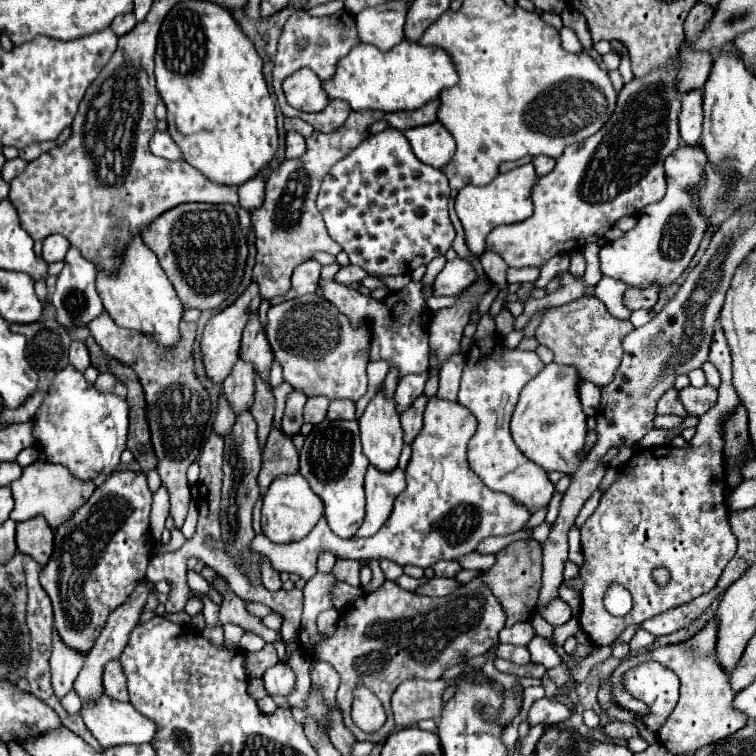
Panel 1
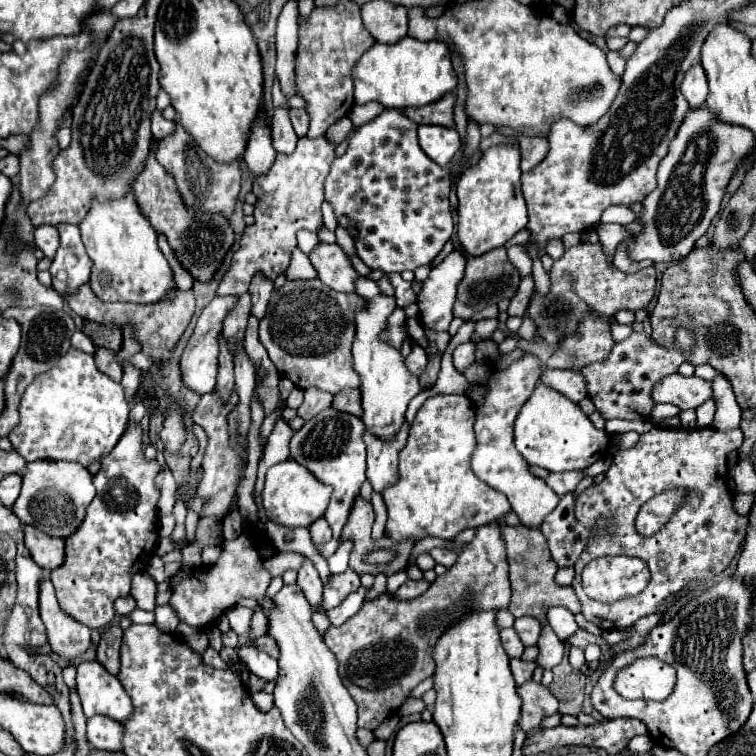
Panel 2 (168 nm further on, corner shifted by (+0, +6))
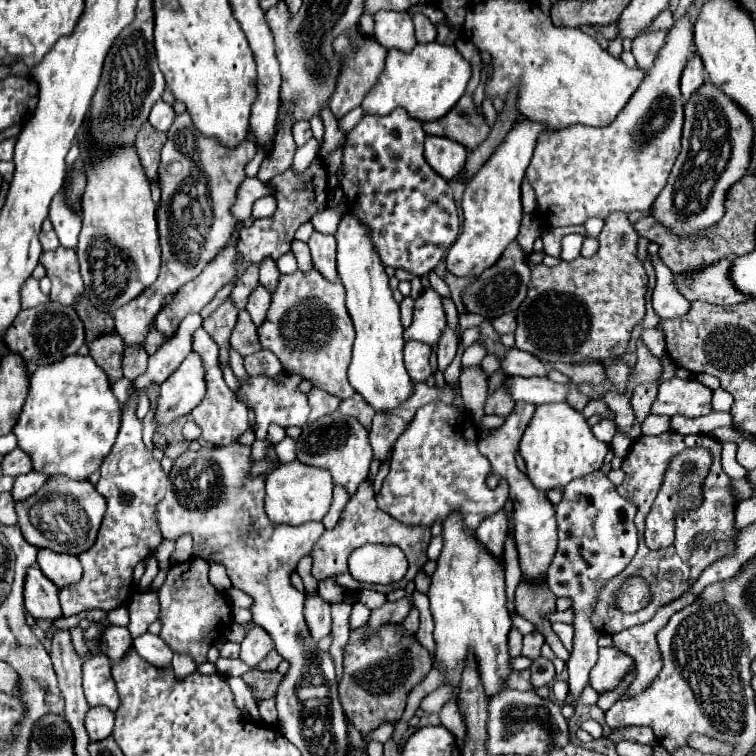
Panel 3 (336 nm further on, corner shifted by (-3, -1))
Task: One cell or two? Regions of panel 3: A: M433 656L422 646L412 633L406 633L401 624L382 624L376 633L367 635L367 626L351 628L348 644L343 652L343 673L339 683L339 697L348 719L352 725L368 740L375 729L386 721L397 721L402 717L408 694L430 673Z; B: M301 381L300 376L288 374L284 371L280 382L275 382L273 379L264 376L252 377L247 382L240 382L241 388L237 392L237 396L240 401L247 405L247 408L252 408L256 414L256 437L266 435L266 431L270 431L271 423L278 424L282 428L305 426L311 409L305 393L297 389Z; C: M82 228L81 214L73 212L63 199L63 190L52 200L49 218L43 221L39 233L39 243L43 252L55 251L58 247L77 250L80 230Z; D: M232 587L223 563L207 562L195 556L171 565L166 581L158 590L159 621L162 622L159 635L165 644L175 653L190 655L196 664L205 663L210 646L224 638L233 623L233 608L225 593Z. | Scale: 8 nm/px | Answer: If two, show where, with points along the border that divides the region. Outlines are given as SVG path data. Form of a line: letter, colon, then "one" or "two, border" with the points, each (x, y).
A: one
B: one
C: two, border (49, 218), (55, 232), (60, 246)
D: two, border (209, 562), (209, 580), (219, 590), (224, 592)

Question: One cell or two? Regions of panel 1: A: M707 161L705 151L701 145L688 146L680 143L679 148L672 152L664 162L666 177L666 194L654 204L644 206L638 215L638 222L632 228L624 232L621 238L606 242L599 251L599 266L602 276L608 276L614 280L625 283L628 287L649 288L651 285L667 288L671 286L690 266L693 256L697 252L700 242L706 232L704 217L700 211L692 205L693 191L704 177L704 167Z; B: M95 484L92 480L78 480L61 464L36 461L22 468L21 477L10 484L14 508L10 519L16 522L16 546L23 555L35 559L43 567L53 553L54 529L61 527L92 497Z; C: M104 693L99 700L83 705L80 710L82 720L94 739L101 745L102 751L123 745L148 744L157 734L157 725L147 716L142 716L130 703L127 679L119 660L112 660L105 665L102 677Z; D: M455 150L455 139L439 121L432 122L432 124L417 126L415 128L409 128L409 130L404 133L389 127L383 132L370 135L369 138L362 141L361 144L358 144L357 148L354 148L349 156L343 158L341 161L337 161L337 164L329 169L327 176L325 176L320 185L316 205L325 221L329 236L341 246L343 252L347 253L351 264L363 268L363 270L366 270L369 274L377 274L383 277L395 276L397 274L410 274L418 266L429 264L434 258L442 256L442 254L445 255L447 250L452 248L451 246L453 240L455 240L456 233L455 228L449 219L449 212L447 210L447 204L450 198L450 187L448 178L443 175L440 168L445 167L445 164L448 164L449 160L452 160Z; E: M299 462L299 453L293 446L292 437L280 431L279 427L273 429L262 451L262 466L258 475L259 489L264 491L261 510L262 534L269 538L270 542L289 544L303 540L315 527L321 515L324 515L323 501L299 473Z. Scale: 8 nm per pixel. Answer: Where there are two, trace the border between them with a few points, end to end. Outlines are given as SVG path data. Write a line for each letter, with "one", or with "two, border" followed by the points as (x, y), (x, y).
A: one
B: two, border (16, 523), (39, 514), (53, 529)
C: two, border (104, 692), (113, 699), (129, 702)
D: two, border (404, 133), (404, 137), (412, 152), (423, 163), (439, 169)
E: two, border (298, 473), (279, 475), (263, 490)

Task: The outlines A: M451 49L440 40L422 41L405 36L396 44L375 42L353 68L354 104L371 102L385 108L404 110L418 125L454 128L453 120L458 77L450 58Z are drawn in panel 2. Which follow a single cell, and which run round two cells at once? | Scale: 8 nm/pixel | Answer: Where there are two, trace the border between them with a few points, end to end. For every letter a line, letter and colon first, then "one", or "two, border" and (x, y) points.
A: two, border (454, 92), (448, 92), (430, 104), (403, 109)

